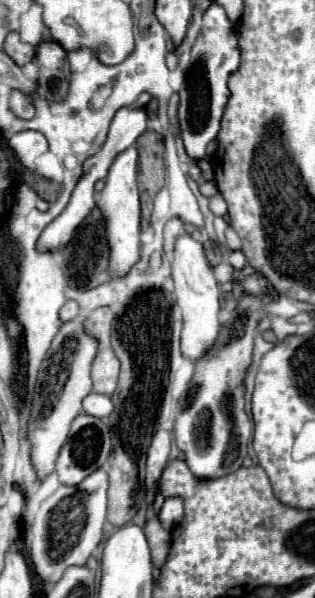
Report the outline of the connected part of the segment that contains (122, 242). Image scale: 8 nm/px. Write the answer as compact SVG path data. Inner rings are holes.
M131 146L121 152L109 168L105 178L105 188L101 190L101 200L97 202L105 218L105 238L109 244L109 272L113 276L125 276L135 262L139 262L139 190L137 190L137 148Z

